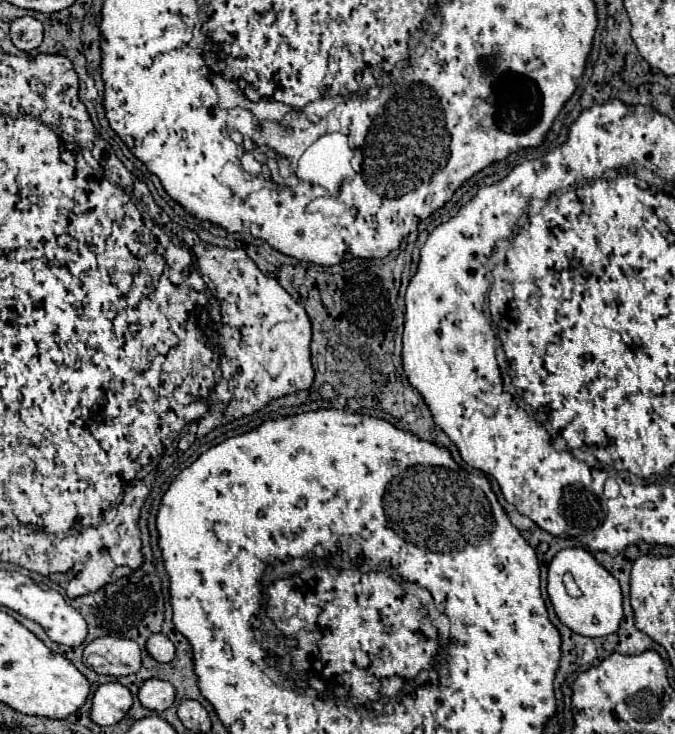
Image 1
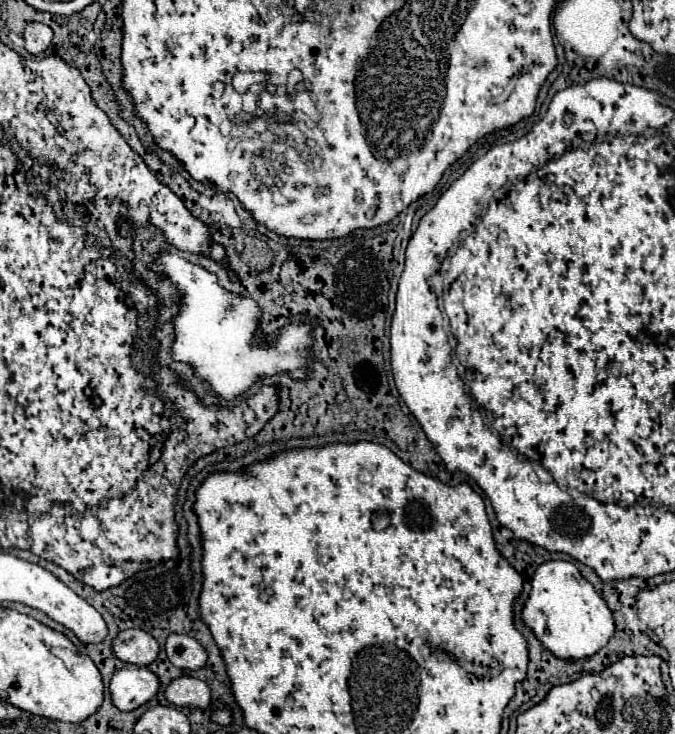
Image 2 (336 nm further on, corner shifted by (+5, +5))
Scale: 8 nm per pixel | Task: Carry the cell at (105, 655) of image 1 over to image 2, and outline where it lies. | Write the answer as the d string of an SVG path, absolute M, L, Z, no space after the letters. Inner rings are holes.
M122 630L112 640L112 652L118 660L134 666L148 666L158 656L158 642L144 630Z

